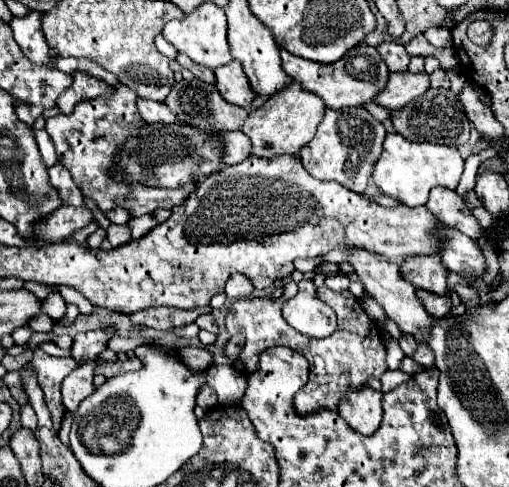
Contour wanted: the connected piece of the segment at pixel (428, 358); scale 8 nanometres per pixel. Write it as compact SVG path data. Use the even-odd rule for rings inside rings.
M419 344L417 352L413 354L413 360L423 364L425 368L429 368L429 366L433 366L433 350L429 346L425 346L425 344Z

